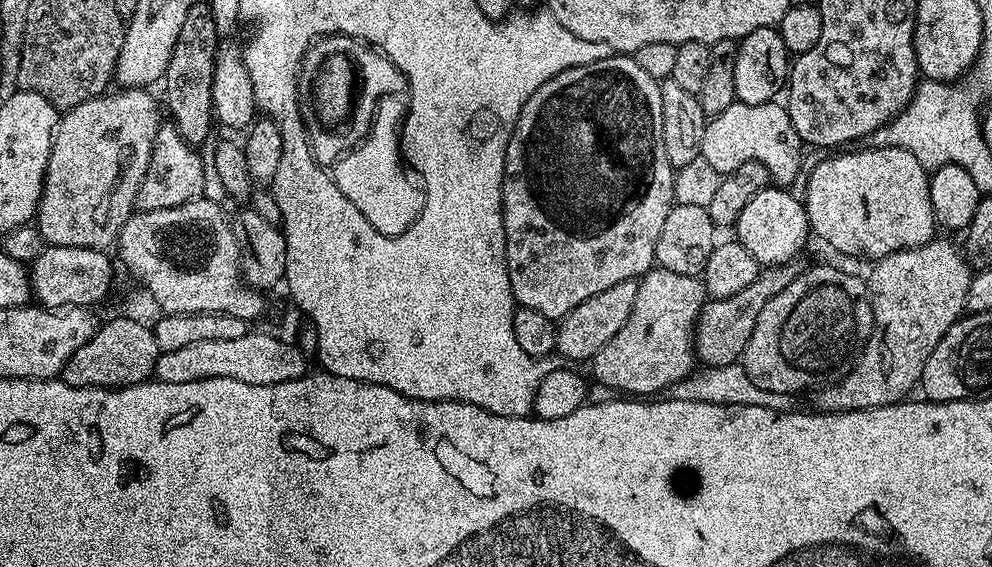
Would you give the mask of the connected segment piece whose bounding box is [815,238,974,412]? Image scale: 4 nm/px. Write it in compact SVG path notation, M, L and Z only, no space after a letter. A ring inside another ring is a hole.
M934 238L917 248L907 248L875 261L873 270L866 276L868 294L872 297L872 336L861 352L859 360L836 384L829 384L815 393L817 409L826 412L857 412L863 408L881 408L907 401L922 378L926 358L934 354L934 346L942 342L946 330L965 313L968 291L974 269L963 251L948 240Z

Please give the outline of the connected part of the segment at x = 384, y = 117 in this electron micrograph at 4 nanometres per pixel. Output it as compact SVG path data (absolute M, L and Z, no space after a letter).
M404 92L386 94L376 104L376 115L372 118L372 128L367 136L356 145L349 148L330 168L332 181L354 202L354 210L359 210L362 218L374 226L384 236L397 236L402 234L411 224L416 223L420 212L424 208L424 189L415 172L411 171L400 151L400 132L404 129L404 116L408 112L408 102Z

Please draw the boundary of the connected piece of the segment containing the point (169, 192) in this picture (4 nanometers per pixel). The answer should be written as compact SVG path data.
M161 123L156 142L152 146L152 157L150 166L146 170L146 178L136 195L136 208L141 212L170 210L174 206L182 206L201 197L203 197L201 153L193 145L185 142L175 124Z

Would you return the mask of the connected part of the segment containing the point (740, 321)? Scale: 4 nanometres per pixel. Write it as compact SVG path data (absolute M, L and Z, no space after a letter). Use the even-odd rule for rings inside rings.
M799 259L787 260L784 264L770 264L761 267L758 278L730 298L721 300L709 299L700 316L696 319L696 334L694 347L696 359L701 365L710 368L721 368L737 363L743 357L746 350L746 342L750 342L750 334L754 334L754 322L758 322L758 314L766 307L766 302L774 298L774 294L782 294L794 278L798 278L802 271Z

